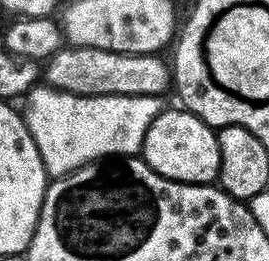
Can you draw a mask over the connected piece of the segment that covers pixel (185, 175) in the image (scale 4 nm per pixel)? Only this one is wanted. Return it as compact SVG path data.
M185 108L159 109L142 141L140 157L160 176L177 182L210 184L217 179L220 168L218 135L201 118Z

